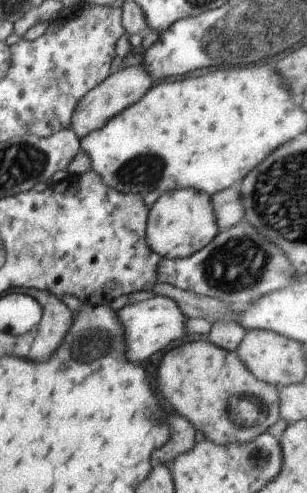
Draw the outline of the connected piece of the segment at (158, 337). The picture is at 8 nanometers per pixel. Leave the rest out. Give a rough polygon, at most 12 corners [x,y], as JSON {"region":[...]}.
{"region":[[156,295],[117,313],[129,361],[147,361],[187,335],[189,318]]}

